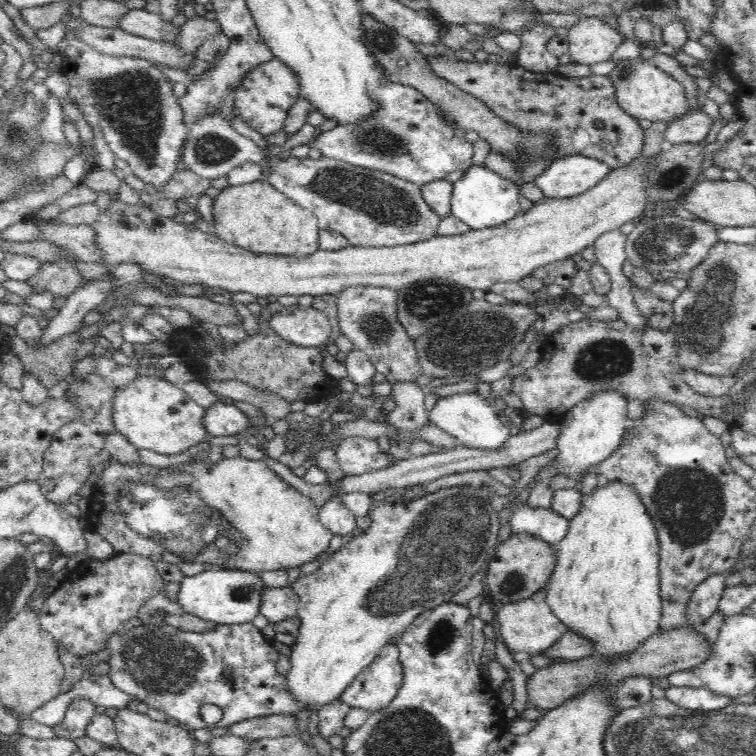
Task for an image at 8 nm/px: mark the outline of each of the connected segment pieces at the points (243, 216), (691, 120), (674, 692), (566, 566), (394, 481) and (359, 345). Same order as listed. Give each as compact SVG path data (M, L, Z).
M264 179L222 189L214 197L213 216L214 234L222 241L246 248L247 251L262 255L309 256L320 249L319 234L321 229L314 214L295 204Z
M704 111L690 112L672 121L663 132L664 147L682 143L700 143L712 128L712 116Z
M671 686L666 691L665 698L679 708L690 711L721 711L730 706L734 698L716 695L706 688L691 688L688 686Z
M610 481L610 484L604 486L599 484L599 487L591 494L582 497L582 508L574 518L569 520L569 529L566 536L556 544L557 563L554 572L546 588L546 602L550 605L552 612L574 633L584 635L586 639L590 639L594 643L594 651L598 657L619 657L620 655L627 655L632 652L638 645L641 645L649 636L658 632L660 618L662 618L662 597L660 596L660 539L656 533L656 525L654 520L650 517L646 505L640 501L640 496L633 486L628 484L621 484L620 481Z
M544 420L544 423L532 430L514 431L511 437L495 449L470 448L458 446L454 449L441 450L439 453L429 453L421 456L411 456L408 459L399 460L393 465L370 471L358 476L344 477L334 483L336 496L348 493L382 493L386 489L408 488L417 485L426 485L436 478L447 474L456 474L468 470L488 470L490 468L505 468L506 466L518 466L522 462L529 462L532 457L542 454L547 450L555 450L557 438L560 432L559 420Z
M350 286L346 290L338 293L336 304L338 307L337 316L342 336L350 339L356 349L364 352L376 367L376 372L381 372L390 383L414 381L422 375L420 361L415 342L409 338L406 329L398 322L396 316L396 300L398 292L396 290L374 287L374 286Z

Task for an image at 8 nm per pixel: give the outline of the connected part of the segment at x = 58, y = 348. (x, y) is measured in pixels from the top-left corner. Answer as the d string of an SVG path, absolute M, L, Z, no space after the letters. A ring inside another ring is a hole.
M78 330L66 335L49 346L36 349L16 335L10 339L10 351L19 356L26 372L49 389L72 373L76 352L83 342L79 342Z

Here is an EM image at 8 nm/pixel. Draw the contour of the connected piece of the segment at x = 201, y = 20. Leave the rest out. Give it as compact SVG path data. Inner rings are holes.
M204 17L190 18L181 26L175 43L182 52L196 55L197 49L202 46L202 42L217 35L220 31L222 31L221 26L215 20L207 20Z

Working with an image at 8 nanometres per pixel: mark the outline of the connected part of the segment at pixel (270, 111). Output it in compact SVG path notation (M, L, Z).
M272 60L256 66L235 89L234 107L243 123L258 131L262 136L282 130L292 105L301 95L300 83L294 70L290 70L281 60Z

